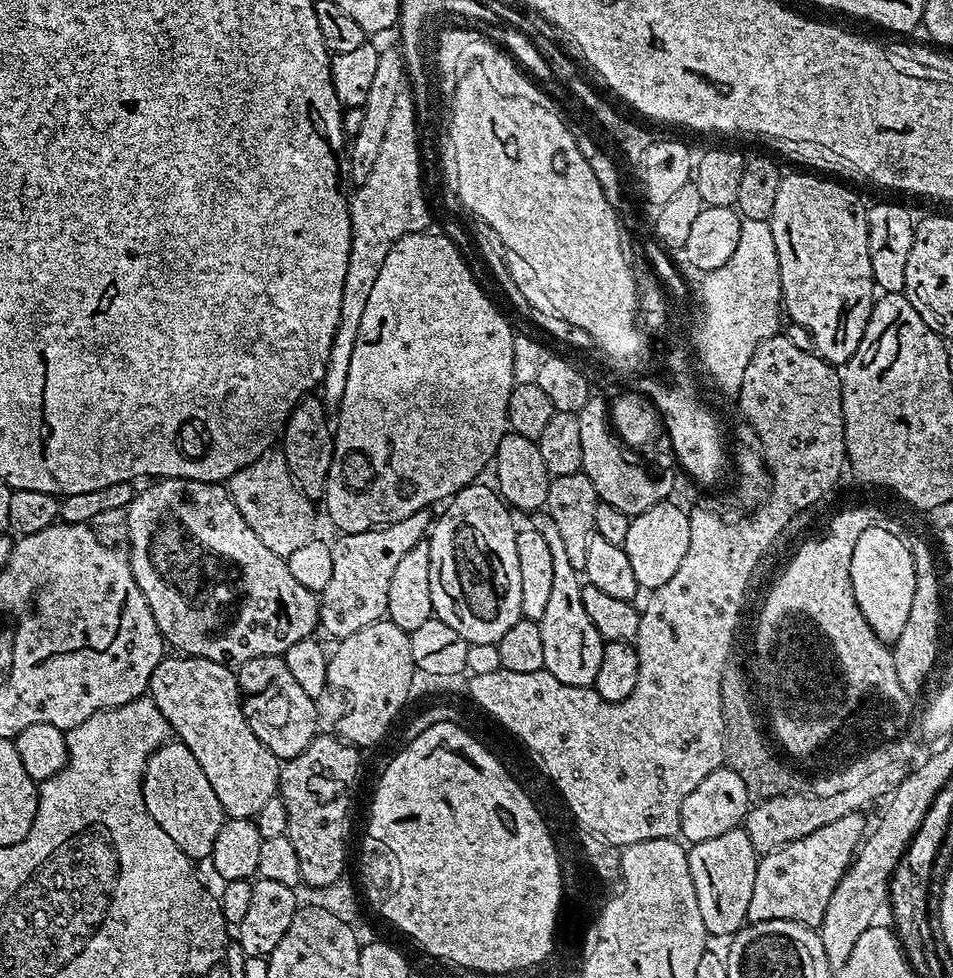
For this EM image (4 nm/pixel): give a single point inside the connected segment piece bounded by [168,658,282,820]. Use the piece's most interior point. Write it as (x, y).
(244, 776)

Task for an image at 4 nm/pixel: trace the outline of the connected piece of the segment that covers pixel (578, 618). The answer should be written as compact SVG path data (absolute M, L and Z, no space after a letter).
M536 508L531 512L533 513L528 516L528 523L545 536L550 555L553 556L550 591L546 594L546 606L538 614L542 626L543 671L554 674L558 682L591 685L594 674L598 670L602 638L594 630L590 618L586 618L586 610L580 601L581 577L566 559L566 549L560 537L559 528L556 527L555 521L551 520L550 514L543 508Z

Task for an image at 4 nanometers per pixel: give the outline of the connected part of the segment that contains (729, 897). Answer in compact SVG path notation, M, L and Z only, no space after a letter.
M739 827L726 830L726 834L717 834L715 838L691 841L687 847L690 882L694 886L694 898L698 898L698 914L702 914L706 930L713 937L724 936L732 931L735 933L740 928L742 910L746 910L750 889L754 886L757 841L751 831Z

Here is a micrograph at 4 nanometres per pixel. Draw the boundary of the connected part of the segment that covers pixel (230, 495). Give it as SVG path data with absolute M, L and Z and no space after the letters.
M269 446L250 458L250 462L242 462L242 466L234 466L230 474L219 481L218 487L224 493L228 505L238 514L242 526L270 550L270 554L291 558L307 540L313 539L312 527L316 524L316 516L312 513L312 500L309 493L297 482L294 470L290 470L290 462L280 452L279 447Z

